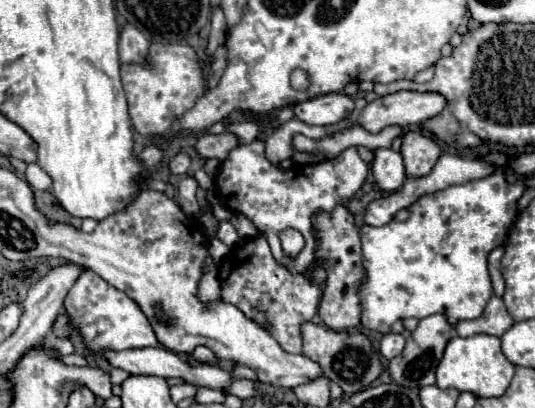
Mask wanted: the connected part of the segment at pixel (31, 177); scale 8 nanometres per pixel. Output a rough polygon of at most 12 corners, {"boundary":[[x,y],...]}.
{"boundary":[[36,163],[26,169],[26,181],[38,189],[48,191],[52,177]]}

